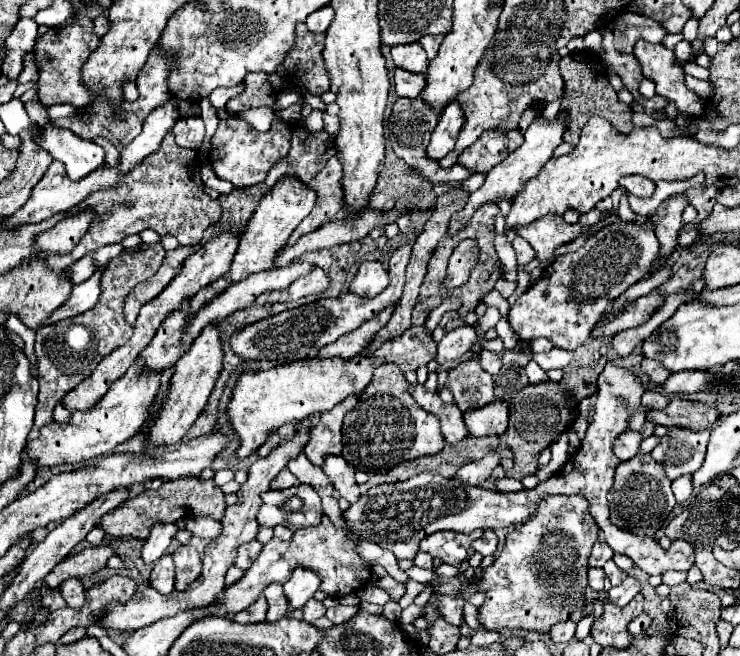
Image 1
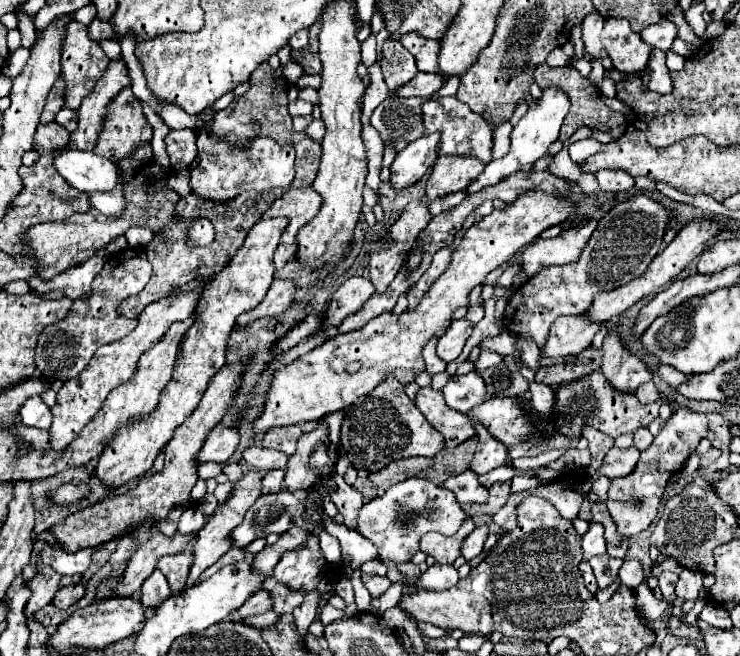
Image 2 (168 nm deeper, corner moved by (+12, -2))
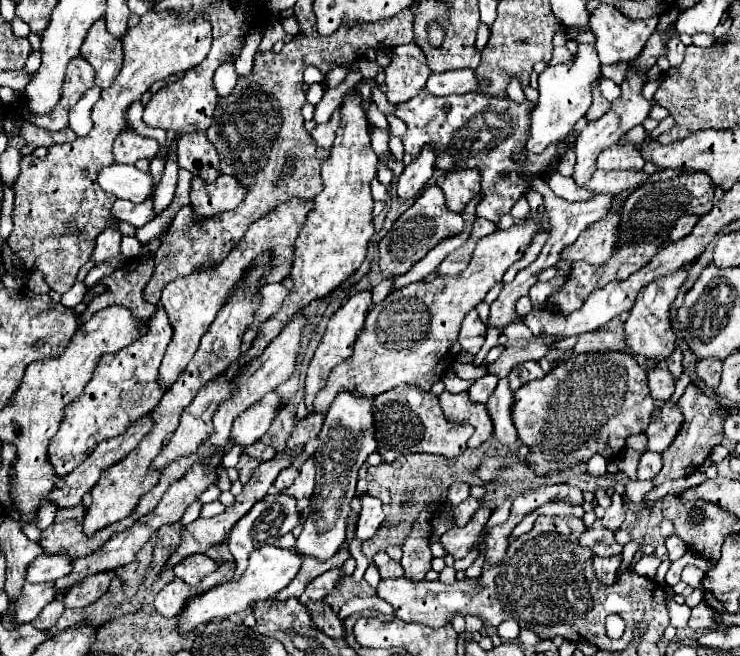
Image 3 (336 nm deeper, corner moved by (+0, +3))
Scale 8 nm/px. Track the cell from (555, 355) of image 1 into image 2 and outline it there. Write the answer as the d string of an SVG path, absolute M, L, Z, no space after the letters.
M501 332L496 337L488 337L479 343L481 349L493 350L503 355L511 355L519 358L520 352L515 348L515 337L506 332Z

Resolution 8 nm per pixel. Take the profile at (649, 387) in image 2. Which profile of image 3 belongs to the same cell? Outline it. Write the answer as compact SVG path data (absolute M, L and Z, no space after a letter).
M654 367L648 371L648 387L652 397L660 401L668 401L674 393L674 377L664 367Z

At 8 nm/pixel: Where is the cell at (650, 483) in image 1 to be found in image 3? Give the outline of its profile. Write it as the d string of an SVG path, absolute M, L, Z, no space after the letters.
M690 383L686 387L686 391L678 399L678 403L684 413L684 429L680 429L680 437L676 437L672 447L668 447L668 451L662 453L664 467L658 473L658 477L654 479L654 485L662 485L668 479L680 479L680 477L694 473L710 457L712 449L716 445L720 445L724 439L724 417L722 417L724 405L722 403L718 403L716 399L702 393L694 383Z

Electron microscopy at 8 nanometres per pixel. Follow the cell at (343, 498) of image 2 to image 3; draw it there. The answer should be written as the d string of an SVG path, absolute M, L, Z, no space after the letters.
M364 495L364 497L360 497L360 501L362 501L362 511L360 511L360 517L356 523L356 537L366 541L382 525L384 509L382 509L382 501L376 497Z

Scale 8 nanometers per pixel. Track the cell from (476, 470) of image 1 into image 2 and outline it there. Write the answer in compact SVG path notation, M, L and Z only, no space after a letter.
M474 424L476 428L476 436L478 436L478 448L476 448L476 454L472 458L472 464L470 468L476 472L476 474L486 474L498 466L502 466L508 458L508 450L504 444L496 442L486 430L484 426L480 424Z

